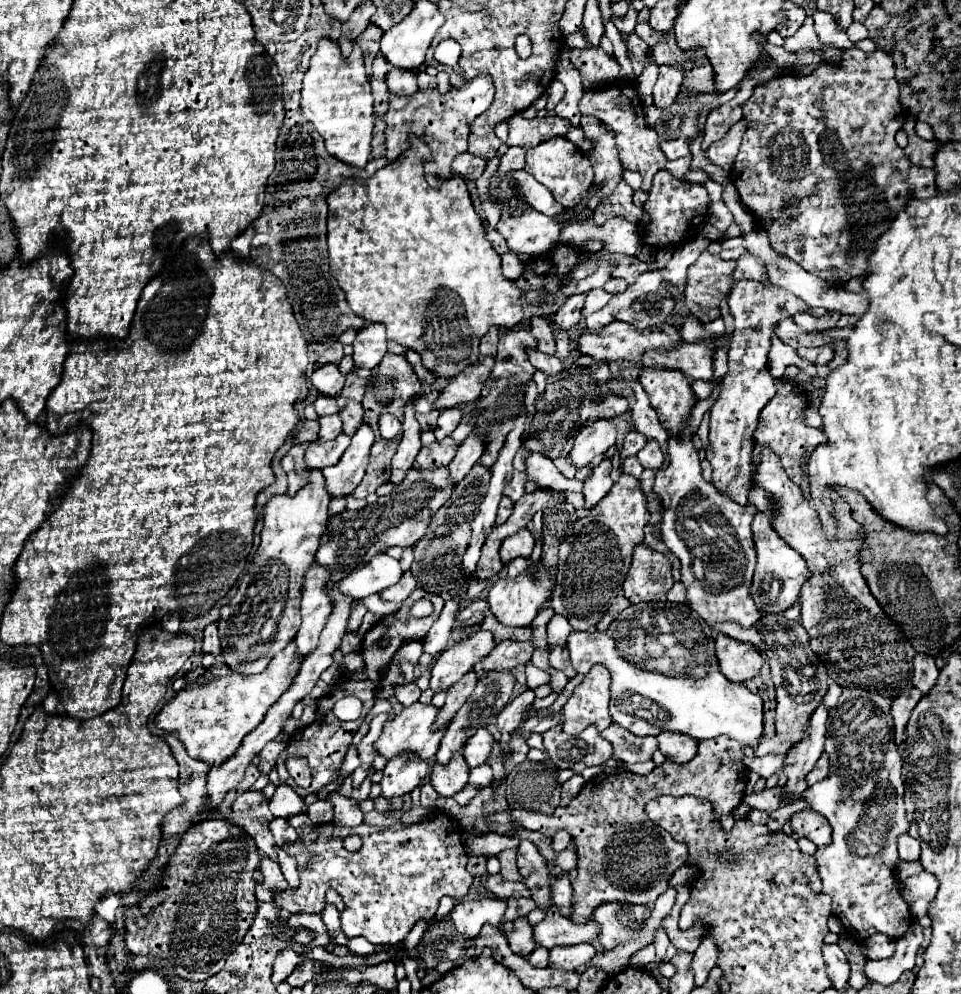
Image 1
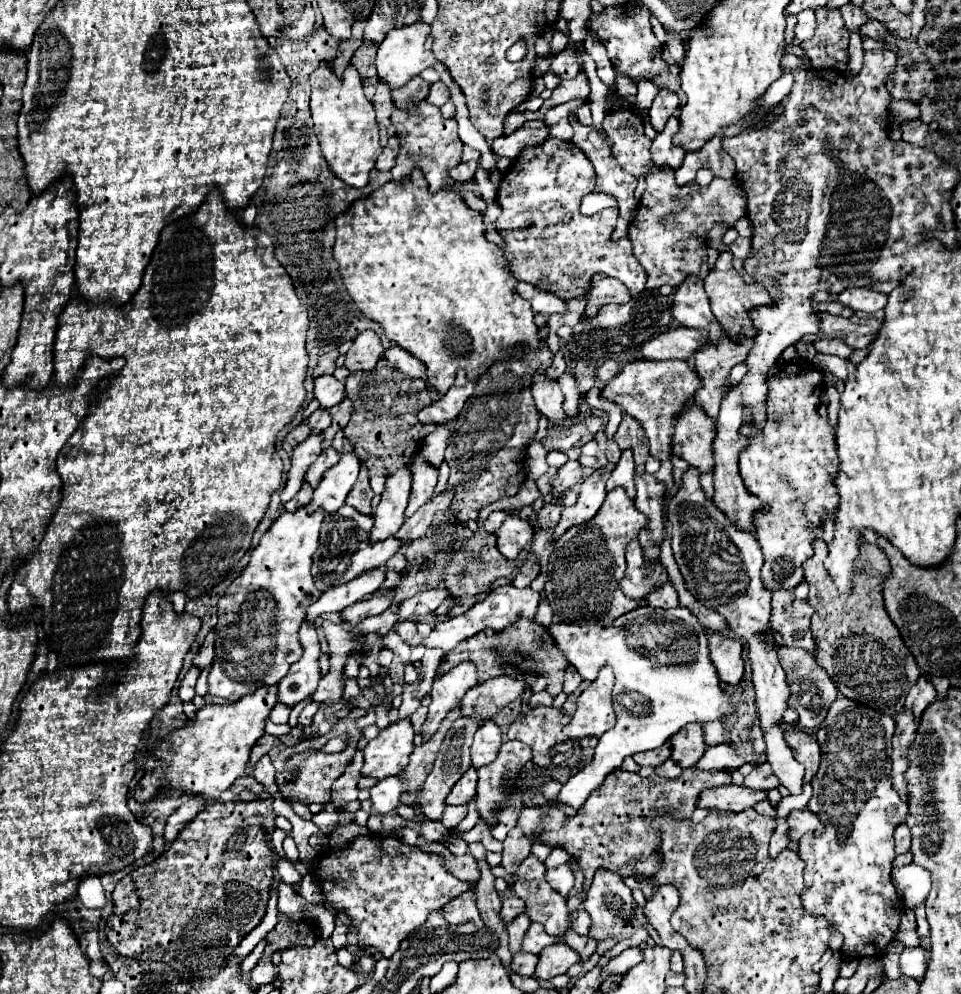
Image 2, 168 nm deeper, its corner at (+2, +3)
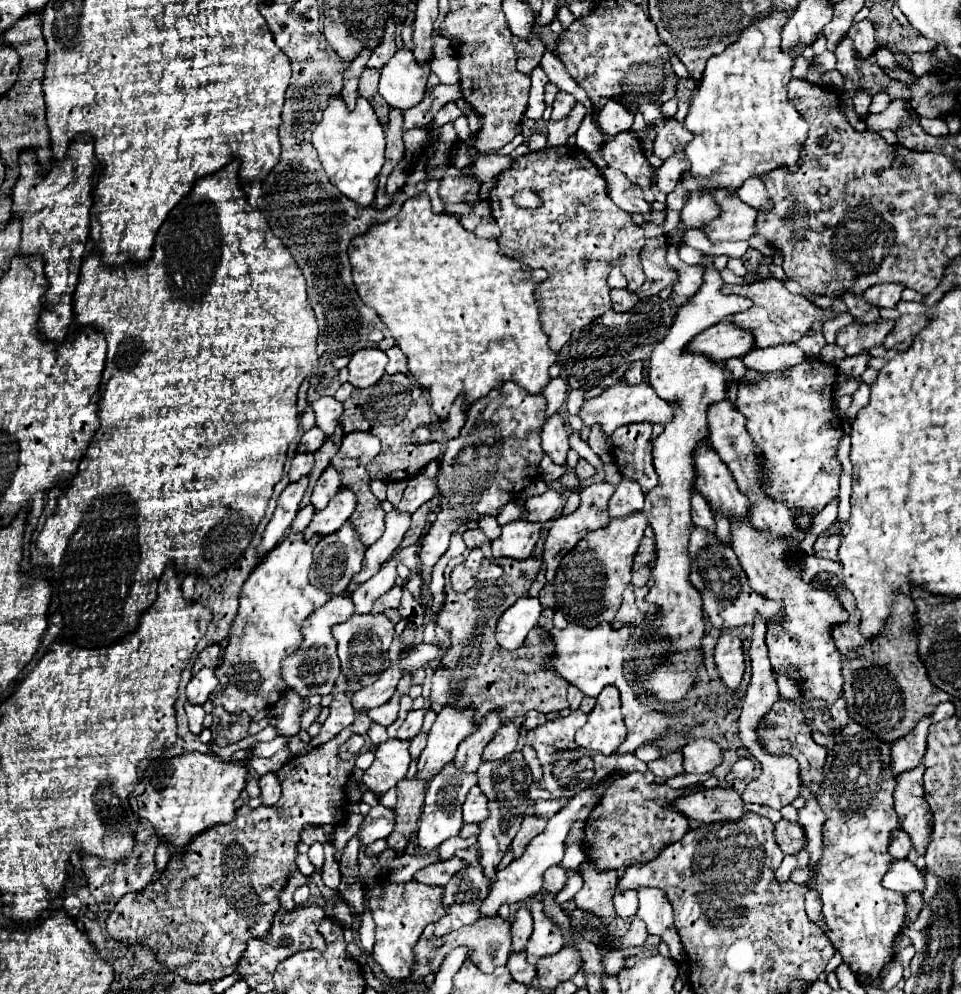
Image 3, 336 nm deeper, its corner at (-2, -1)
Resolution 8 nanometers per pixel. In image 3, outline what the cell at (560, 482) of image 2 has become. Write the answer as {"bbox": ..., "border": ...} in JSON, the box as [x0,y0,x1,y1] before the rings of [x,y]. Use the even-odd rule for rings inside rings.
{"bbox":[524,488,564,522],"border":[[[548,488],[548,492],[540,494],[540,496],[532,496],[524,502],[524,510],[526,510],[526,522],[548,522],[554,520],[564,508],[564,494],[558,490]]]}

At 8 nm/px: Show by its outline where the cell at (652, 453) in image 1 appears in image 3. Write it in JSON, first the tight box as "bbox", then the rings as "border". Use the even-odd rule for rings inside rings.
{"bbox":[612,422,658,496],"border":[[[640,422],[620,426],[612,436],[612,456],[614,462],[626,480],[636,480],[644,492],[644,496],[654,488],[658,476],[652,466],[652,424]]]}

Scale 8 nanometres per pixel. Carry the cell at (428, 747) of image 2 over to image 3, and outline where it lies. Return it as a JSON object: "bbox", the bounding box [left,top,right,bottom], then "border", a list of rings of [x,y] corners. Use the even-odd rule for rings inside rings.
{"bbox":[386,778,426,854],"border":[[[416,778],[400,780],[396,786],[398,802],[392,806],[396,814],[396,823],[393,832],[386,839],[388,847],[397,854],[404,852],[412,834],[418,828],[418,818],[424,806],[424,792],[426,784],[418,784]]]}

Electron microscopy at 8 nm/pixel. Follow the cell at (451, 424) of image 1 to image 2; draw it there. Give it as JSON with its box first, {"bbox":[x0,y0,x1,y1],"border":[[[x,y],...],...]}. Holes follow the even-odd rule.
{"bbox":[420,424,452,466],"border":[[[438,424],[436,430],[424,438],[424,446],[420,448],[422,458],[428,460],[432,466],[440,466],[440,462],[444,460],[444,450],[448,446],[450,436],[452,436],[452,432],[448,430],[448,426]]]}

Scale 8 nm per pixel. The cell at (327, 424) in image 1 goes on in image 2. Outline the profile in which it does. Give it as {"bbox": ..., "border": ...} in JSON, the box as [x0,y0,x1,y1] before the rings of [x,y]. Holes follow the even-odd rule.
{"bbox":[280,432,324,502],"border":[[[316,432],[316,434],[308,434],[308,438],[304,442],[294,446],[292,458],[290,458],[292,468],[288,472],[288,480],[286,480],[286,486],[284,486],[282,496],[280,496],[282,502],[288,502],[296,496],[296,492],[300,490],[300,484],[304,480],[304,472],[316,460],[316,456],[322,452],[322,442],[324,442],[322,432]]]}

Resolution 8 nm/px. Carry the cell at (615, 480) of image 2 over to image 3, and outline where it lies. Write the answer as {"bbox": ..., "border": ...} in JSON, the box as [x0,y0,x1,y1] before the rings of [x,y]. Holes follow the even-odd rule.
{"bbox":[608,480,644,518],"border":[[[622,480],[608,504],[608,512],[612,518],[622,518],[632,512],[642,512],[644,508],[644,494],[640,486],[632,480]]]}

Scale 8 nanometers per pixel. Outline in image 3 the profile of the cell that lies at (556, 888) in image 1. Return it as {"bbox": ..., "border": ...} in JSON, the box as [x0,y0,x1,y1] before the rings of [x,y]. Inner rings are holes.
{"bbox":[543,866,566,894],"border":[[[551,866],[543,874],[543,890],[557,894],[566,883],[565,870],[560,866]]]}

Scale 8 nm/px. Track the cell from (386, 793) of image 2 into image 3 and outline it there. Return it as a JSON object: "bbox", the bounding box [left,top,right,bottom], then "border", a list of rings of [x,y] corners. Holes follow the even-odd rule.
{"bbox":[356,804,394,848],"border":[[[378,804],[376,808],[370,808],[370,812],[364,818],[364,822],[360,824],[360,830],[356,836],[358,836],[360,844],[364,844],[368,848],[376,840],[388,838],[392,830],[394,830],[394,812],[390,808],[384,808],[382,804]]]}

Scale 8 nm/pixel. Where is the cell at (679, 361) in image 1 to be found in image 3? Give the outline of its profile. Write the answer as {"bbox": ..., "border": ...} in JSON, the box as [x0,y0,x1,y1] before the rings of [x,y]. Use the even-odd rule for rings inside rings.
{"bbox":[578,380,672,436],"border":[[[620,380],[612,388],[604,390],[598,398],[586,400],[582,404],[578,416],[584,422],[584,426],[592,428],[596,424],[606,436],[610,436],[616,428],[620,428],[624,424],[634,424],[634,422],[668,424],[668,420],[672,420],[672,404],[668,404],[666,400],[662,400],[660,396],[656,396],[654,388],[648,382],[640,382],[638,386],[630,386],[630,384],[626,384],[626,382]]]}

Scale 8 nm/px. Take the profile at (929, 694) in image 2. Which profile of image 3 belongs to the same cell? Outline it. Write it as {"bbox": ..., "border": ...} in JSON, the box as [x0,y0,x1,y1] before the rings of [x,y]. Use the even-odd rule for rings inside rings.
{"bbox":[892,718,932,778],"border":[[[924,718],[920,720],[918,728],[908,734],[908,738],[896,742],[896,746],[892,746],[892,774],[894,778],[898,778],[904,772],[914,770],[924,754],[926,754],[926,736],[928,736],[928,728],[932,724],[932,718]]]}

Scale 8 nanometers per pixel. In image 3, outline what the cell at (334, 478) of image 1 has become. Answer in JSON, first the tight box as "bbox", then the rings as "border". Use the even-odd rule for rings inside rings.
{"bbox":[304,488,356,540],"border":[[[348,488],[340,490],[330,500],[328,508],[324,508],[324,512],[316,512],[314,514],[312,522],[304,530],[304,538],[310,540],[312,536],[328,536],[328,534],[334,534],[336,530],[340,530],[346,524],[346,520],[354,512],[354,506],[356,506],[354,492],[348,490]]]}

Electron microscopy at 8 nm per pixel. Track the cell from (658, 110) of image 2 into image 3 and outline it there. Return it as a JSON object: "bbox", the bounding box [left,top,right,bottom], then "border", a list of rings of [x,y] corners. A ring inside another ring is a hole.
{"bbox":[654,118,692,160],"border":[[[670,118],[668,124],[664,124],[664,128],[660,128],[660,132],[656,132],[654,154],[660,160],[668,160],[678,148],[686,146],[688,142],[692,142],[692,134],[684,128],[684,124]]]}

